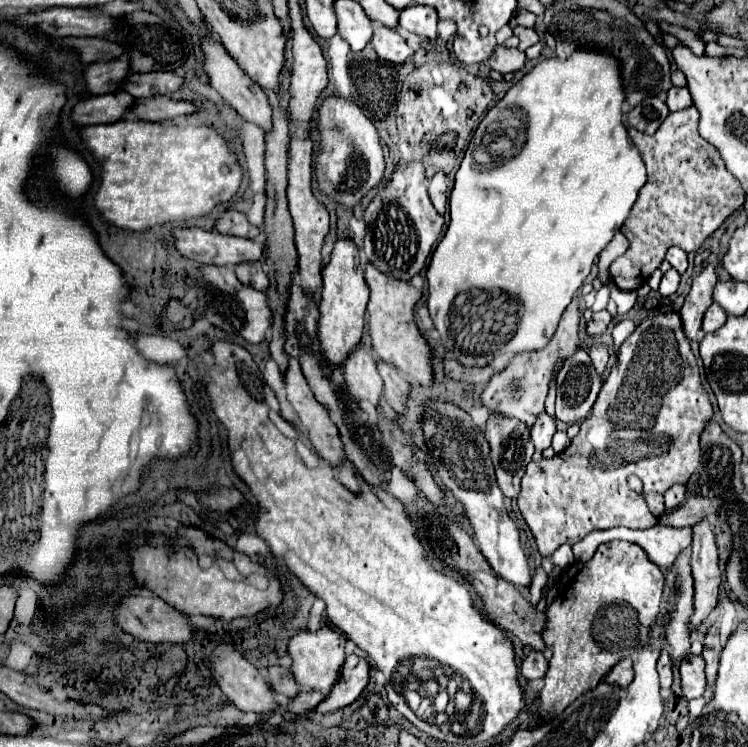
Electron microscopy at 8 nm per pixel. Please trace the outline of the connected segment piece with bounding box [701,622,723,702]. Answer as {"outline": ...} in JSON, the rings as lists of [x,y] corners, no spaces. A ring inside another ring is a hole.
{"outline":[[[717,622],[715,626],[711,628],[711,632],[705,636],[705,646],[703,646],[703,660],[705,660],[705,676],[707,676],[707,688],[705,688],[705,702],[711,702],[713,698],[713,684],[715,684],[715,678],[717,678],[717,664],[719,664],[719,654],[723,650],[723,644],[721,644],[721,638],[719,638],[719,628],[717,628]]]}

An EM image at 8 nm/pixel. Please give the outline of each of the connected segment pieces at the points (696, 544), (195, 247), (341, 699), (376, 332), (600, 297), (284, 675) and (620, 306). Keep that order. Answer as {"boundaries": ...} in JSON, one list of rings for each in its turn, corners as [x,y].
{"boundaries":[[[[707,518],[691,526],[693,532],[693,554],[691,570],[695,578],[695,612],[691,616],[691,630],[703,622],[717,604],[717,592],[721,586],[721,570],[717,558],[717,546]]],[[[175,228],[173,246],[181,256],[197,260],[201,264],[239,264],[239,262],[257,262],[263,260],[263,244],[225,236],[213,230],[203,228]]],[[[355,654],[347,656],[347,660],[339,672],[337,684],[331,688],[331,692],[325,696],[325,700],[315,706],[313,714],[327,714],[327,712],[333,712],[333,710],[339,710],[339,708],[351,704],[361,694],[367,680],[369,680],[369,662]]],[[[371,262],[365,266],[365,282],[371,290],[371,300],[367,304],[367,336],[371,338],[373,352],[381,358],[393,364],[401,374],[407,378],[429,386],[433,376],[431,376],[431,348],[419,334],[415,320],[413,320],[413,306],[421,298],[421,290],[413,288],[411,282],[395,280],[379,272]]],[[[603,284],[601,288],[599,288],[599,292],[597,292],[597,298],[595,298],[595,304],[593,304],[591,310],[593,312],[597,312],[597,310],[603,310],[605,306],[607,306],[607,302],[609,302],[609,286],[607,284]]],[[[269,666],[267,668],[267,682],[277,694],[285,694],[287,698],[293,698],[297,694],[297,682],[293,680],[291,672],[281,666]]],[[[613,290],[611,292],[611,300],[617,304],[617,314],[627,314],[635,300],[637,300],[637,294],[635,292],[623,292],[623,290]]]]}

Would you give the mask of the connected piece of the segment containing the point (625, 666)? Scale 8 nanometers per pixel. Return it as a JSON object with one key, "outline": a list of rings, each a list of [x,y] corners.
{"outline":[[[629,658],[621,660],[605,678],[603,678],[607,684],[613,684],[613,686],[619,686],[619,688],[627,688],[633,680],[633,662]]]}

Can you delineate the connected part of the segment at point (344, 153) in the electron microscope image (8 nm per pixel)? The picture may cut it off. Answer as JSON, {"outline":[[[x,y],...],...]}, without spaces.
{"outline":[[[331,94],[323,98],[319,114],[313,120],[313,128],[315,130],[311,134],[311,140],[317,146],[313,172],[319,192],[337,204],[355,206],[371,188],[383,180],[383,150],[373,122],[363,114],[353,98]]]}

